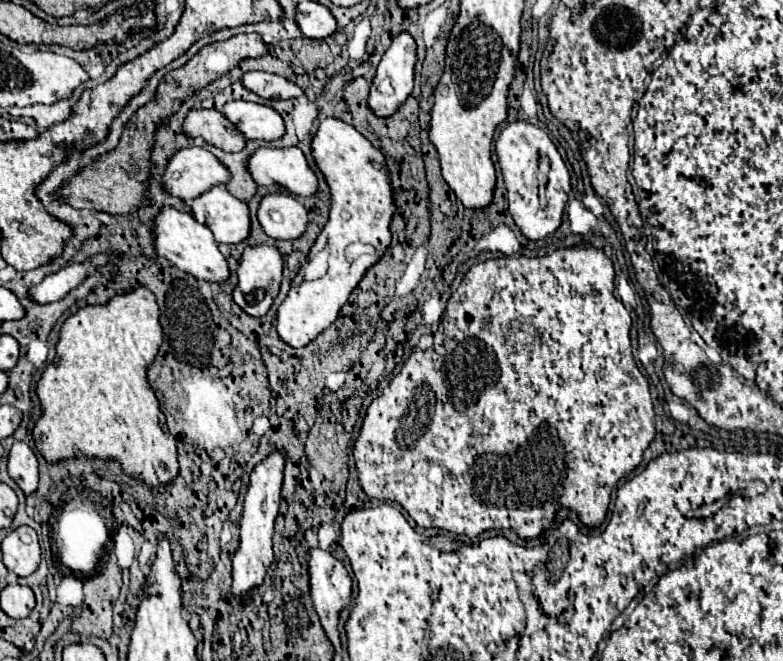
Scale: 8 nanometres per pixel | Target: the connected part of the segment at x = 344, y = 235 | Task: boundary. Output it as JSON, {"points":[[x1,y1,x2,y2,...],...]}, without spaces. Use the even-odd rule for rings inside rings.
{"points":[[334,117,324,119,312,139,312,157,326,177,332,203,328,223,312,245,306,263,300,267,286,299,276,313,276,331,280,339,296,349,306,347,334,323,342,305,348,301,348,295,360,283,364,271,382,255,382,251,374,255,360,255,350,263,344,257,344,249,354,241,368,243,372,247,388,247,388,225,394,213,384,155,374,149,352,125]]}

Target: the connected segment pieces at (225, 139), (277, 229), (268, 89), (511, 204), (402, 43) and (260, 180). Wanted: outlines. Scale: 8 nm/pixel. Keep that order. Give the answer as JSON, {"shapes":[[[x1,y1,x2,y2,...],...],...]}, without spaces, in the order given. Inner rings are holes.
{"shapes":[[[190,109,184,119,184,135,202,137,206,143,224,151,240,151,246,139,216,109]],[[268,193,260,201,258,221,272,239,296,239,304,233,308,215,296,197,286,193]],[[246,71,240,81,248,91,262,99,292,99,302,95,302,89,292,81,264,71]],[[514,121,508,127,502,129,498,141,496,141,496,153,498,163,502,169,502,177,508,191,508,211,512,213,516,225,520,227,522,235,538,241,550,233,554,233,562,221,564,205,568,201,568,193,572,190,571,177,566,163,562,161,556,145,544,133,540,127,528,123,528,121],[540,155,546,155,550,159,550,171,548,171,548,205,542,207,542,185,538,179,538,159]],[[400,33,398,37,394,37,392,45,384,53,384,57,376,69,372,87,370,87,368,107,374,111,374,115,392,117,404,105,404,101,408,99,408,95,412,93,412,87,414,87,414,63,416,63,416,43,410,37,410,33]],[[260,147,248,157,246,167,256,185,282,185,290,193,302,197,314,195,318,189,316,175,310,171,298,147]]]}

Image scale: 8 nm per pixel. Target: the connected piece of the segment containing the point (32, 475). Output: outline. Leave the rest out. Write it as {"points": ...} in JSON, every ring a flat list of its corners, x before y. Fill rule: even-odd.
{"points":[[16,441,8,457,8,473,18,487,30,495,38,487,38,461,32,449,24,441]]}

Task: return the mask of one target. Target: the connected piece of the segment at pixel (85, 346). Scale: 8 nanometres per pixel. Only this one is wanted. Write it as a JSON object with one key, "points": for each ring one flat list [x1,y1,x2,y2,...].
{"points":[[138,285,128,293,116,293,104,305,86,305,64,321,56,345,56,363,50,363,36,383,42,415,34,425,32,437,48,463,76,455,118,459,124,473,146,481,148,485,166,485,174,481,178,475,176,443,168,433,164,413,158,409,158,399,146,381,148,363,152,363,162,343,158,317,160,309,152,291]]}

